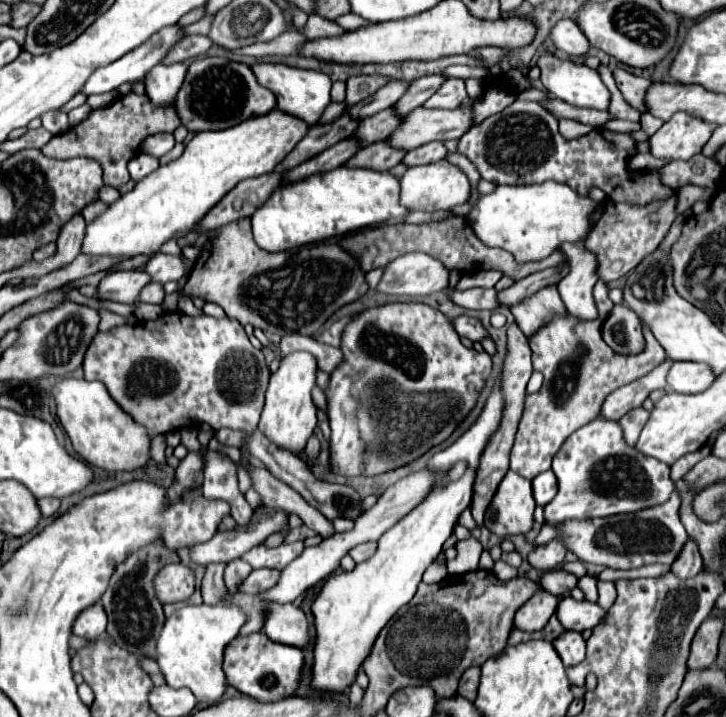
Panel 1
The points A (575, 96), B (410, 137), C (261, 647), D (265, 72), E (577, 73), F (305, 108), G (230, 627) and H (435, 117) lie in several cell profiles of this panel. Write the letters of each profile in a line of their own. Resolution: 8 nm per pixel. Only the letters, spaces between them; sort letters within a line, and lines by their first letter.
A E
B H
C
D F
G

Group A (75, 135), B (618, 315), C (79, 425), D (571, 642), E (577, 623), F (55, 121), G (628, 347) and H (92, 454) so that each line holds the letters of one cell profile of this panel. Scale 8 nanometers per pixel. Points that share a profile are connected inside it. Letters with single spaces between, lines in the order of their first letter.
A
B G
C H
D
E
F

